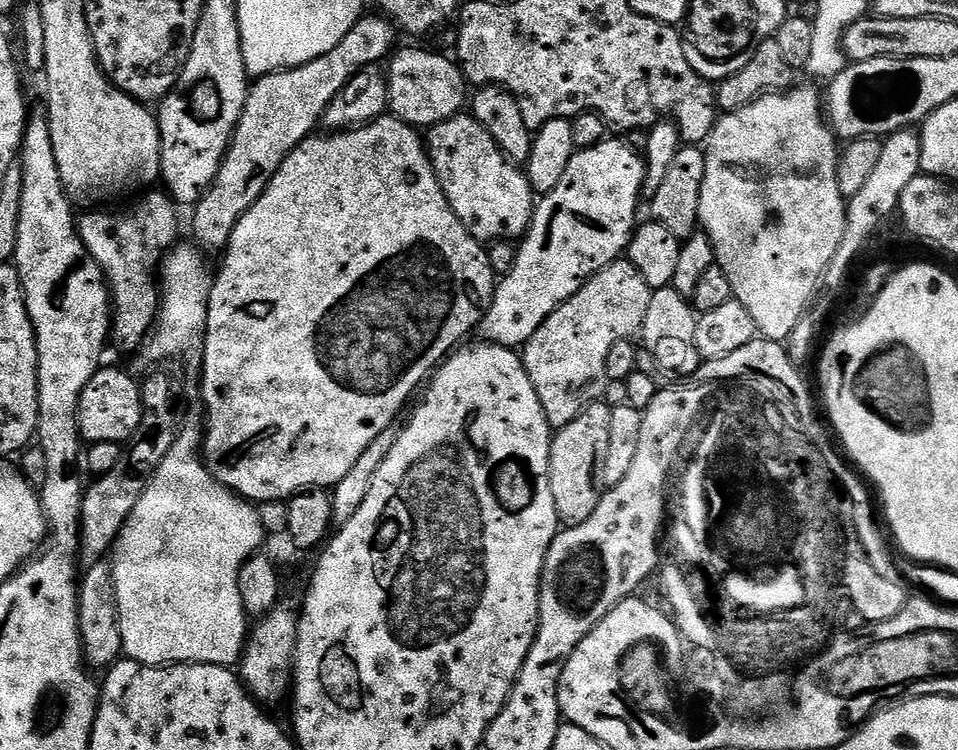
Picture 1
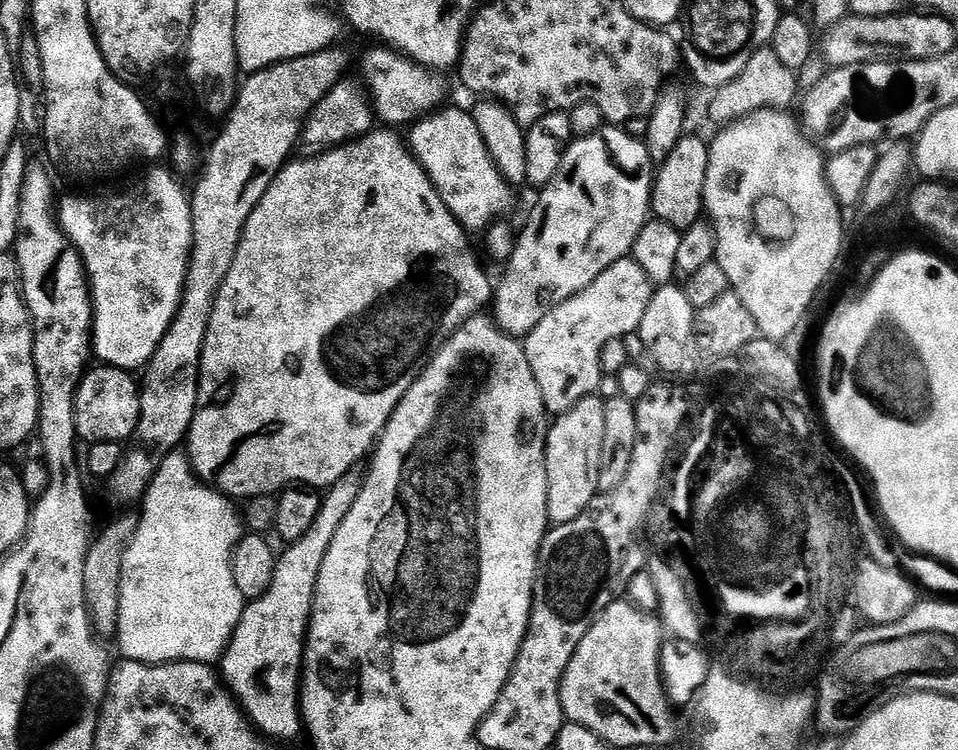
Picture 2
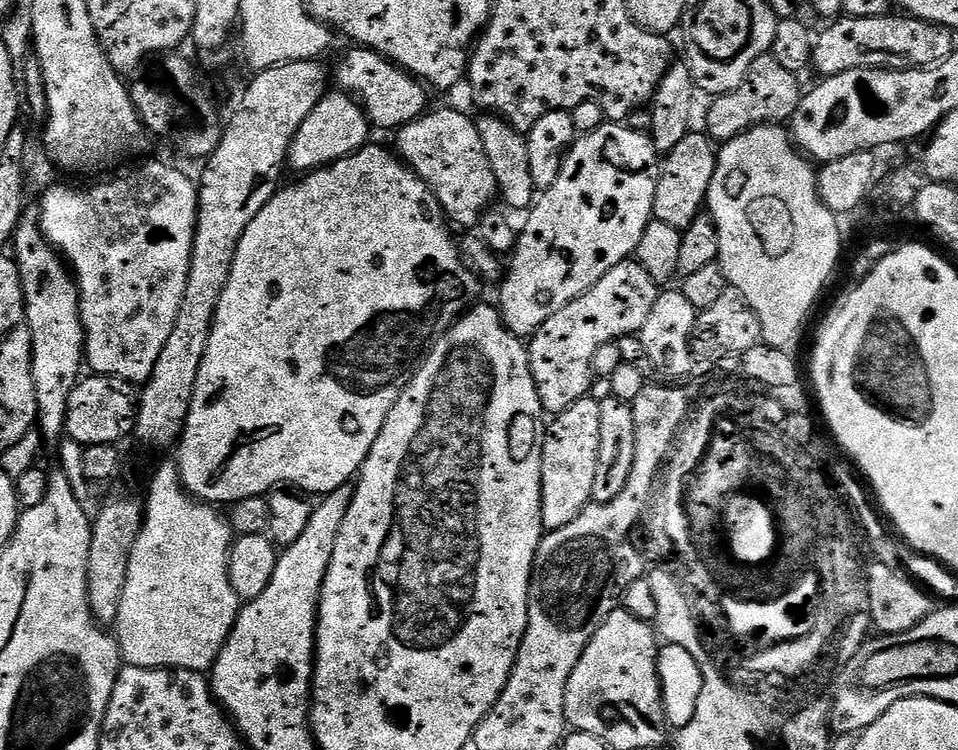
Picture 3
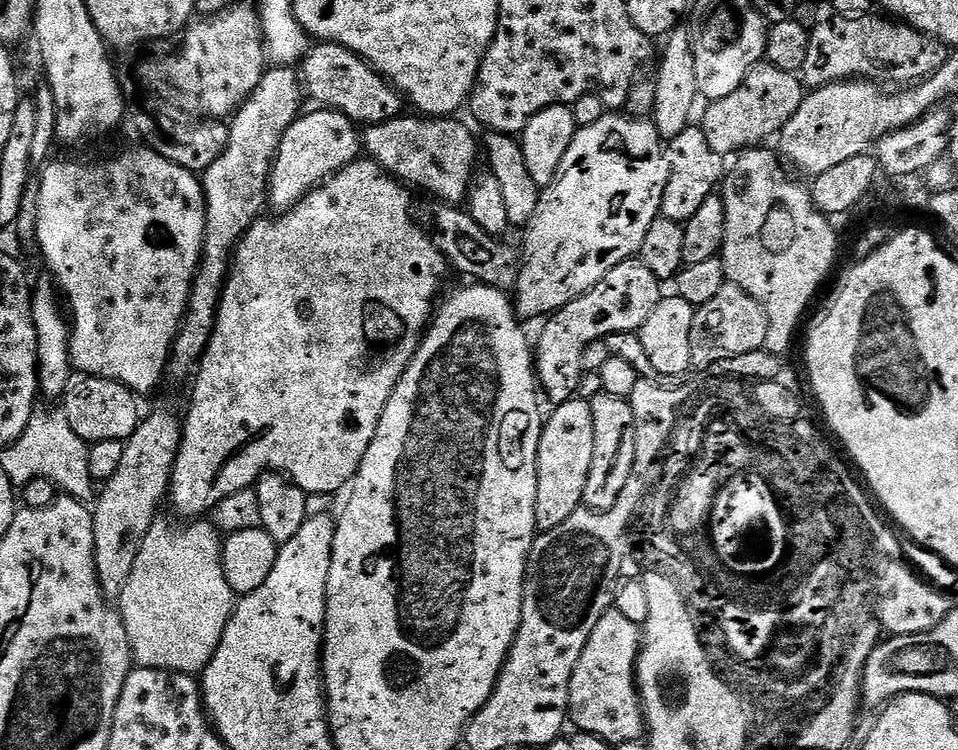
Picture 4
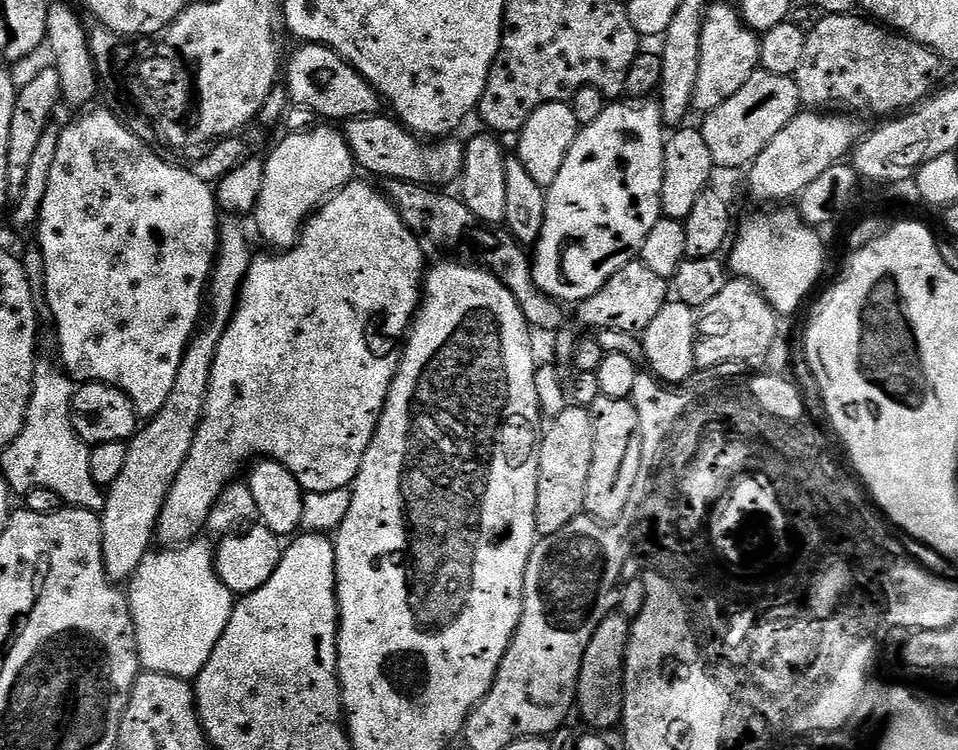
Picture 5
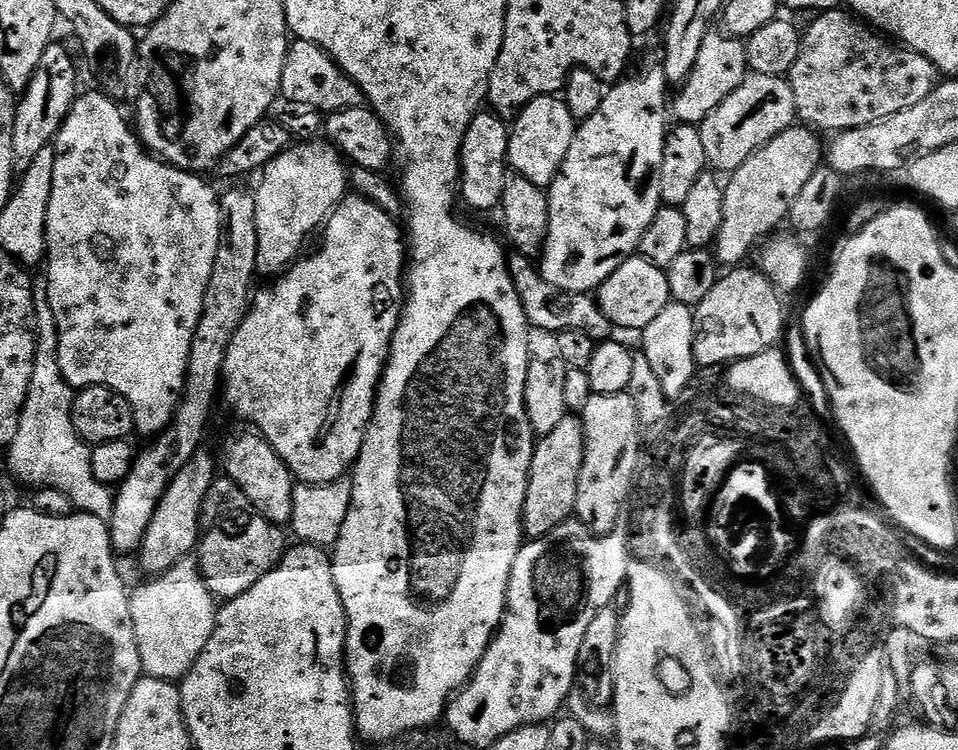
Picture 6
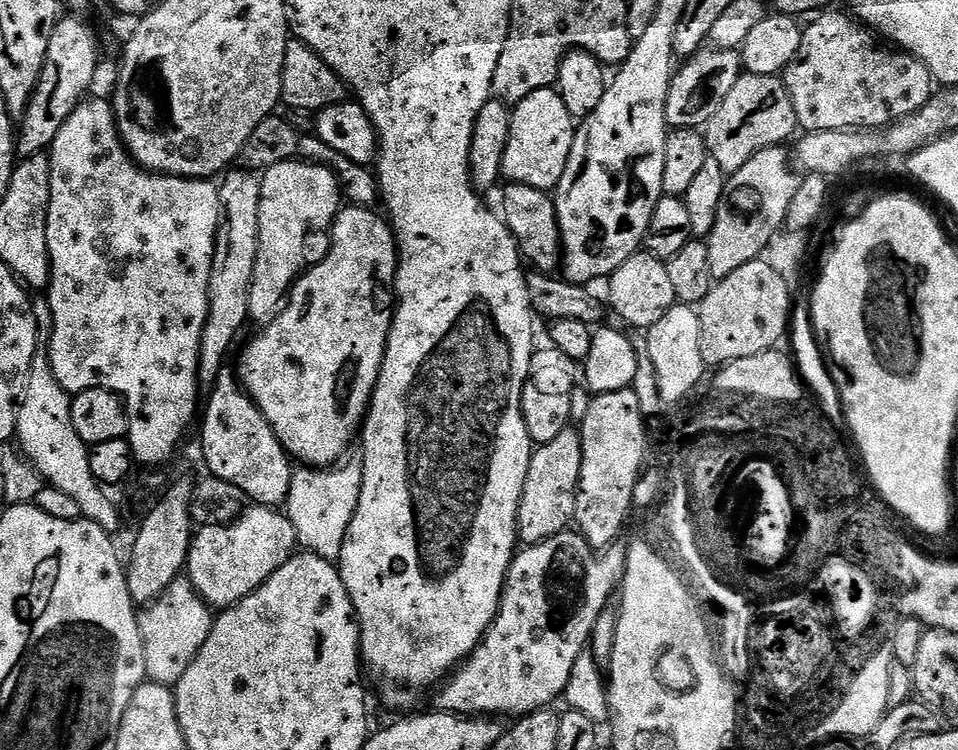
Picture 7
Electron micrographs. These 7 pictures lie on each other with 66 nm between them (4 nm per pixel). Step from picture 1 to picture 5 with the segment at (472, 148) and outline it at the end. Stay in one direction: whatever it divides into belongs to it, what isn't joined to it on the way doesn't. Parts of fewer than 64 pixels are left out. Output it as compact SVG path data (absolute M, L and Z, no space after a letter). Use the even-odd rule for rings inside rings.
M388 114L359 116L343 121L342 131L357 165L379 178L409 180L411 184L421 186L448 186L444 184L461 178L464 144L456 141L456 138L440 138L429 143Z

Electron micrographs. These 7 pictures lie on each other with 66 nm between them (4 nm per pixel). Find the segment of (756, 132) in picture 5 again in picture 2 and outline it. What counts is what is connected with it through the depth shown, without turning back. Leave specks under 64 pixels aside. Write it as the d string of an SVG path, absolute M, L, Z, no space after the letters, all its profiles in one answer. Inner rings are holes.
M771 46L760 48L754 54L754 58L746 62L746 70L742 70L738 78L726 82L726 86L711 93L712 101L708 104L708 116L716 126L727 126L755 112L763 112L765 108L788 110L793 107L791 104L796 100L796 92L800 91L798 73L789 70L778 59L778 54L774 54Z

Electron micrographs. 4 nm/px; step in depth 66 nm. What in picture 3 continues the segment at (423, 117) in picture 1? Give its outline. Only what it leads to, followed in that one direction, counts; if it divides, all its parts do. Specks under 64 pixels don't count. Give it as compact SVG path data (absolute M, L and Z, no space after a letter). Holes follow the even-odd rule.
M352 46L352 49L334 68L334 84L339 91L347 92L360 101L368 119L380 128L399 130L429 111L429 89L411 72L401 68L382 52L367 46Z

